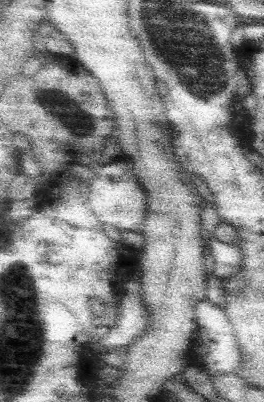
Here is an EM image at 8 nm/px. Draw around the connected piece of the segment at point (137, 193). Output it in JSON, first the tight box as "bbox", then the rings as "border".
{"bbox":[89,156,147,233],"border":[[[125,156],[105,165],[97,165],[97,174],[90,182],[89,204],[103,224],[110,224],[118,230],[132,230],[141,233],[147,216],[147,191],[141,186],[133,171],[133,163]]]}

